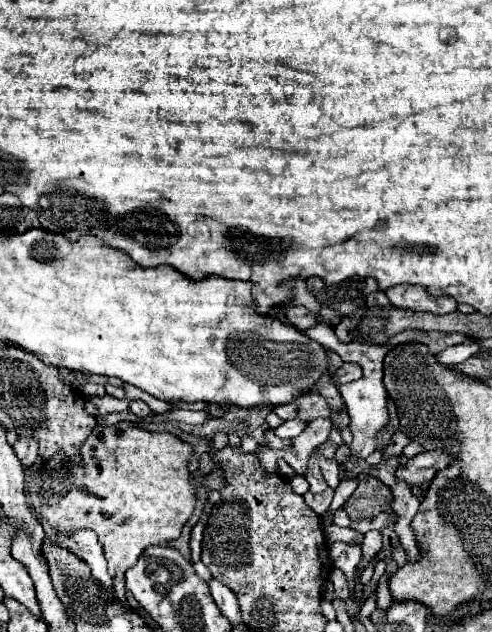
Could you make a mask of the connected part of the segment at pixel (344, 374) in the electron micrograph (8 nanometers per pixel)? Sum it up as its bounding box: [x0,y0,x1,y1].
[334,363,362,385]

